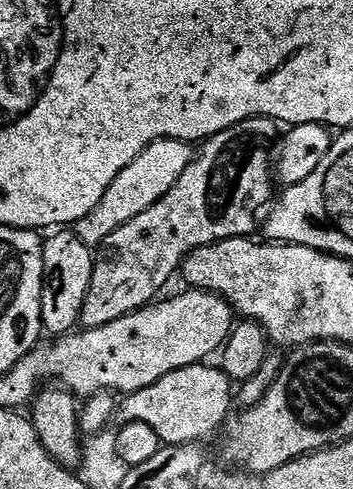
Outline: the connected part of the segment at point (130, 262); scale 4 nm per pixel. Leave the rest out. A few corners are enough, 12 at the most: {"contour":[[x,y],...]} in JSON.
{"contour":[[280,128],[205,141],[97,249],[81,327],[146,307],[192,250],[253,237]]}

